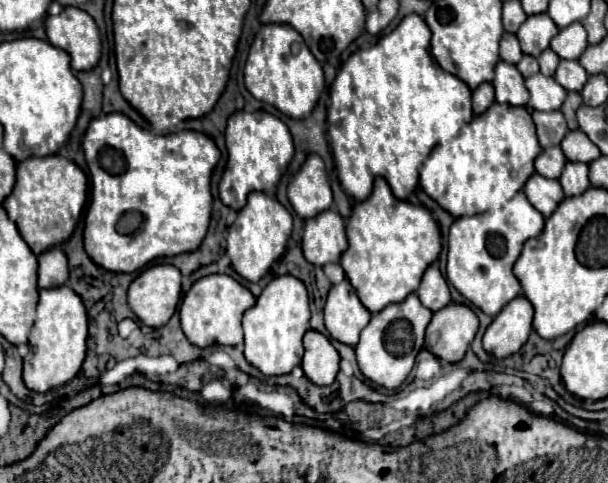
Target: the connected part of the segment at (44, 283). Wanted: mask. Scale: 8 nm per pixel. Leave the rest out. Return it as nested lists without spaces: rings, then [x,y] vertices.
[[[53,247],[39,257],[39,287],[41,289],[61,287],[65,285],[67,277],[69,277],[67,257],[59,247]]]

